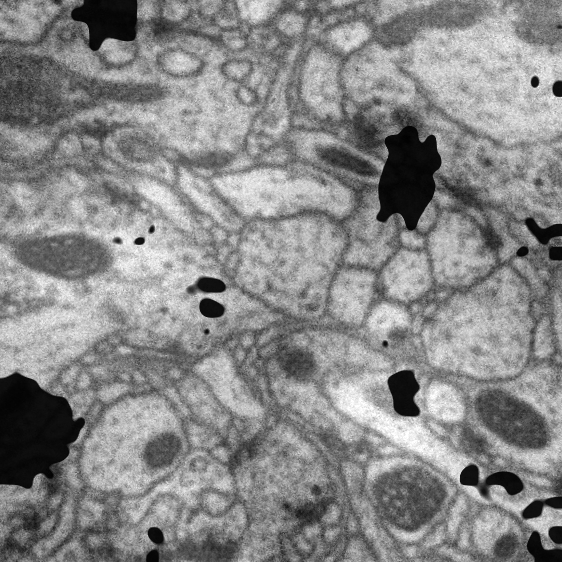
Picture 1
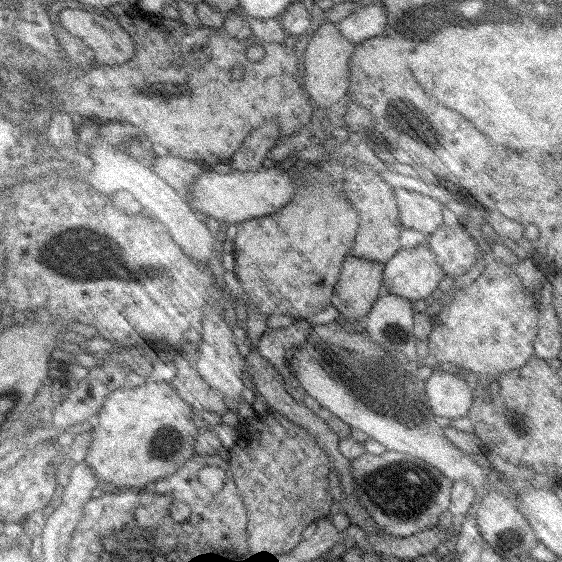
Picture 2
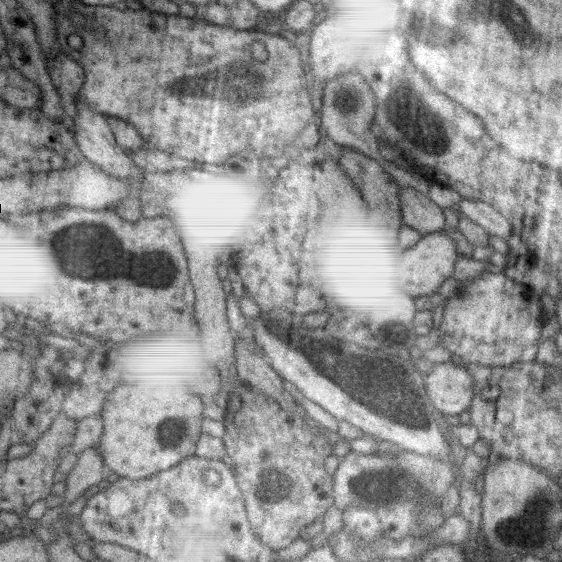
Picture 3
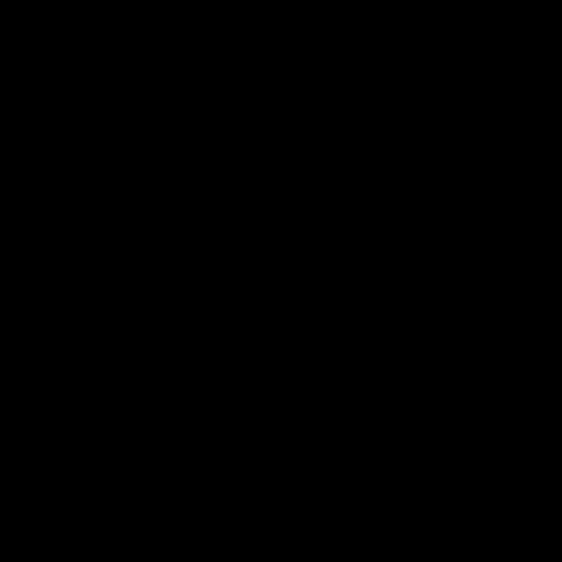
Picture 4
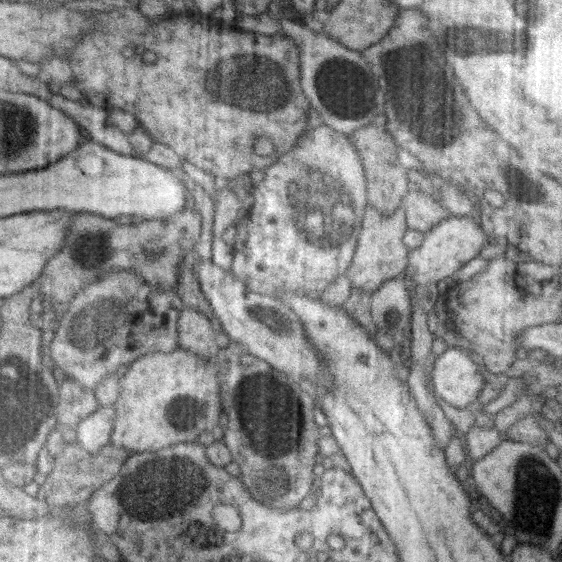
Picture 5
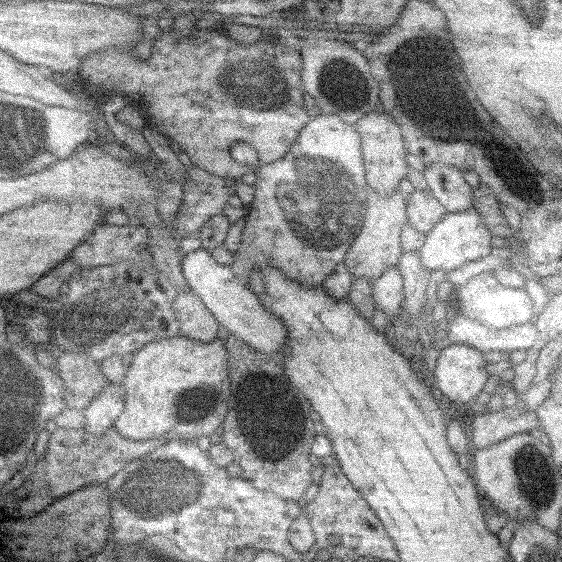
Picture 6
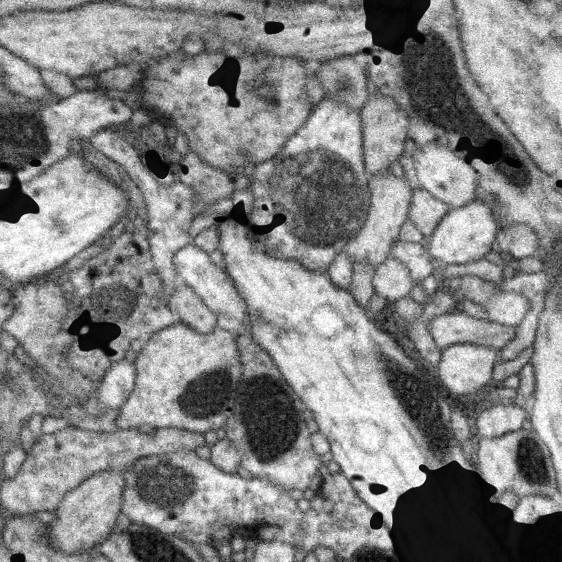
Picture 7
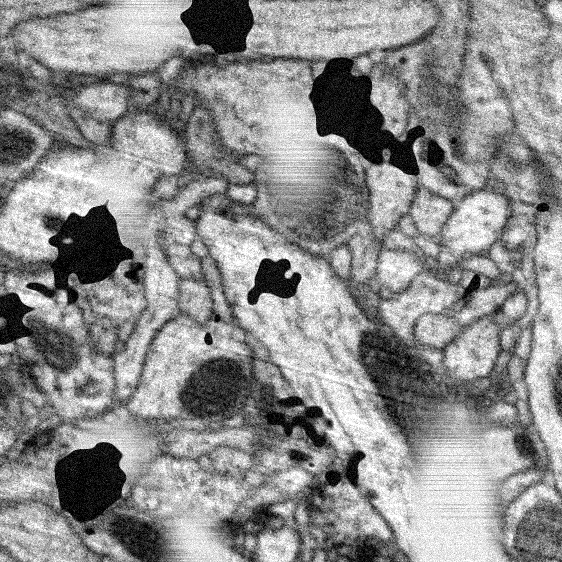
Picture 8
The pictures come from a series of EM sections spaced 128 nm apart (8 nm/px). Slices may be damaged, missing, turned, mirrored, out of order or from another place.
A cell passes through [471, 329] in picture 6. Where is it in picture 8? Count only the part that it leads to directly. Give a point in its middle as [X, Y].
[435, 331]

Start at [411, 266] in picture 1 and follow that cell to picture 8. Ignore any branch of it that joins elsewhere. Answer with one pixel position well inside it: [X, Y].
[477, 223]

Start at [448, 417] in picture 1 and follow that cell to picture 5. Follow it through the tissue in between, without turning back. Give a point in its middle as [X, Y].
[457, 378]

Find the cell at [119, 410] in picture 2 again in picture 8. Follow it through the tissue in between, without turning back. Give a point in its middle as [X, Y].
[203, 371]

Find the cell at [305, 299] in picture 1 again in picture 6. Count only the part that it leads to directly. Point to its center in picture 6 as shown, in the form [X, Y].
[308, 211]

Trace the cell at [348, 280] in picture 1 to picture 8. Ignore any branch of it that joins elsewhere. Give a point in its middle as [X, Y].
[393, 184]

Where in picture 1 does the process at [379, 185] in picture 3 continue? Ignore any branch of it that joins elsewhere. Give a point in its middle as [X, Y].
[374, 237]

